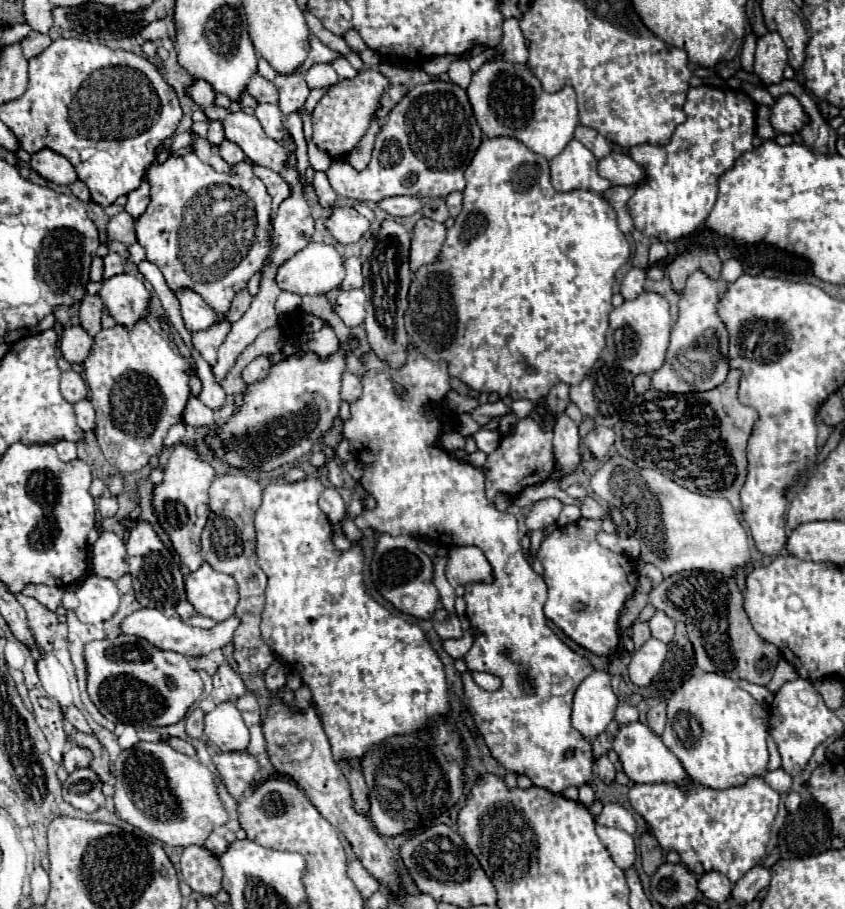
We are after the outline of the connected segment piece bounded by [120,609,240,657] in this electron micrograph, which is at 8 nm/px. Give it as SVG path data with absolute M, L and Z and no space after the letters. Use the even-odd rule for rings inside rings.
M138 609L120 623L120 629L124 635L142 637L142 639L150 641L152 645L156 645L158 649L176 651L184 657L198 657L198 655L206 655L210 651L216 651L216 649L222 649L224 645L228 645L234 639L234 631L238 629L238 625L240 625L240 619L234 615L222 623L218 623L212 629L198 629L198 627L184 623L178 617L166 617L158 609Z

